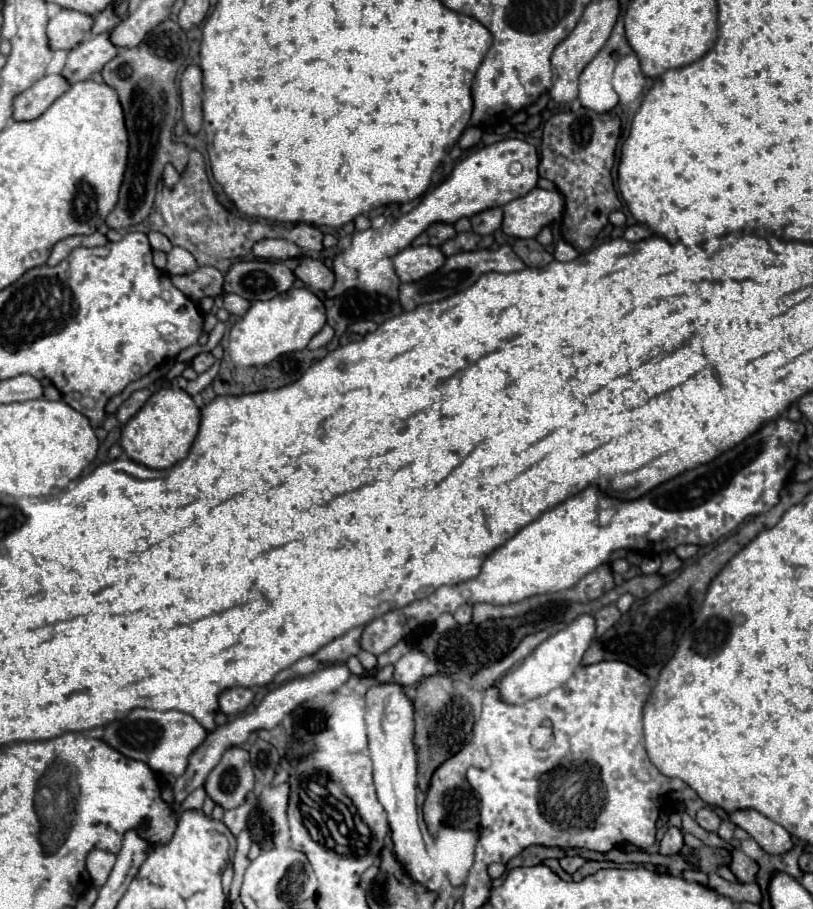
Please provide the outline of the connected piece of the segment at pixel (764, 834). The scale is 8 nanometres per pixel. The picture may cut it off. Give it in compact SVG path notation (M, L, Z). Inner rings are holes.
M736 810L730 814L730 820L746 830L770 856L782 856L794 846L790 834L780 824L764 818L756 810Z

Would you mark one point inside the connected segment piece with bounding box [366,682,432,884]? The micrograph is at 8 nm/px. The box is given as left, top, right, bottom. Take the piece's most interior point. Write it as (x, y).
(389, 714)

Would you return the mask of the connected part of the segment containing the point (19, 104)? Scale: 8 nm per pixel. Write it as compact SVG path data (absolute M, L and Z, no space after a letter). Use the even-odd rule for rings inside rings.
M50 74L40 78L34 86L30 86L28 90L24 90L22 94L18 94L14 98L12 104L12 116L14 120L36 120L38 116L42 116L42 112L46 108L50 108L50 104L62 96L62 92L66 92L66 88L70 88L70 84L58 76L58 74Z

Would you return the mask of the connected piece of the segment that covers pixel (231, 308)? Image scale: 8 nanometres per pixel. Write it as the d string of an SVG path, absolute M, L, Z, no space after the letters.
M224 294L224 308L230 312L230 314L236 314L236 316L244 316L248 312L248 302L242 298L242 296L234 296L234 294Z

